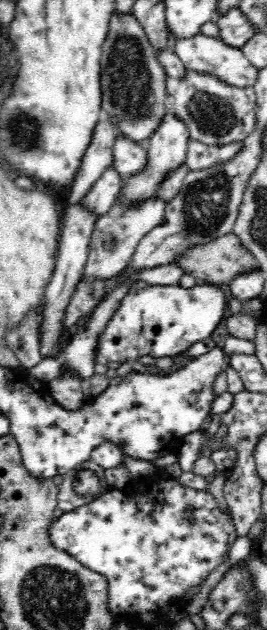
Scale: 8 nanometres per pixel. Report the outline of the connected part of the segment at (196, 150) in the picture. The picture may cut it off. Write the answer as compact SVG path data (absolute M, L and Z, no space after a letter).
M194 138L187 140L187 160L186 165L190 170L199 168L209 168L219 162L229 160L235 156L235 152L241 148L240 142L232 142L228 145L205 145Z

